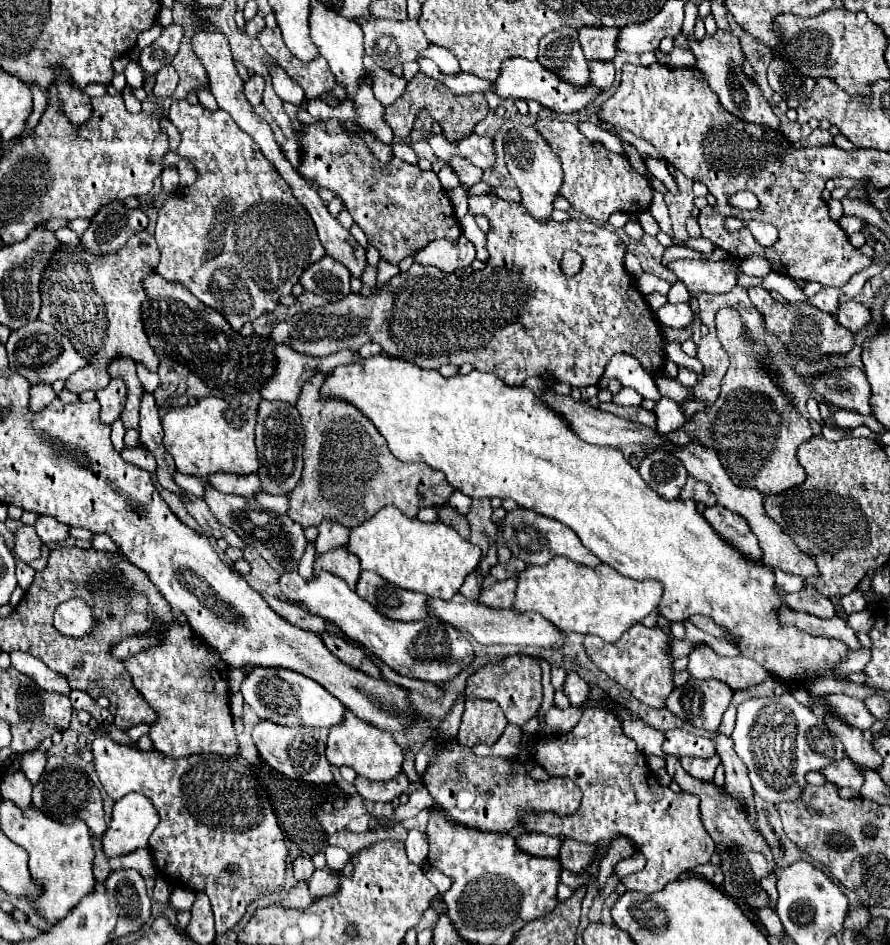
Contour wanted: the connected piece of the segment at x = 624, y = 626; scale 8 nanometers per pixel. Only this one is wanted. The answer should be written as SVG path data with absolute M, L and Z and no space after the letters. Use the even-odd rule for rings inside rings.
M556 556L546 566L526 566L522 574L518 574L518 588L516 588L516 600L514 608L518 612L538 612L548 622L552 622L562 632L580 632L580 634L596 634L606 642L616 642L630 626L642 622L650 612L658 608L658 602L662 598L664 586L658 580L648 582L632 582L618 574L608 564L598 564L594 568L576 564L568 558Z

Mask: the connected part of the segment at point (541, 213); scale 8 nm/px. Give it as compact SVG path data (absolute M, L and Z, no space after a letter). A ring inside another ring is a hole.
M520 124L506 132L504 136L504 152L506 152L506 166L518 190L522 192L522 206L530 210L530 214L538 220L548 220L552 214L552 202L558 196L558 188L562 182L562 166L550 144L536 132L534 126Z

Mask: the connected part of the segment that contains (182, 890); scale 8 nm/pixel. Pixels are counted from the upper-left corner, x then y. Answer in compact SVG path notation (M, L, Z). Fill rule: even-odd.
M178 886L174 888L172 896L170 896L170 904L174 910L190 910L194 902L194 890L186 888L186 886Z

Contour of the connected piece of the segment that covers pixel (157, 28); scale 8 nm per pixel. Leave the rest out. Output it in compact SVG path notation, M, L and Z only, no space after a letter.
M154 24L149 30L142 32L140 38L138 38L138 48L150 46L160 36L162 30L163 27L160 24Z

